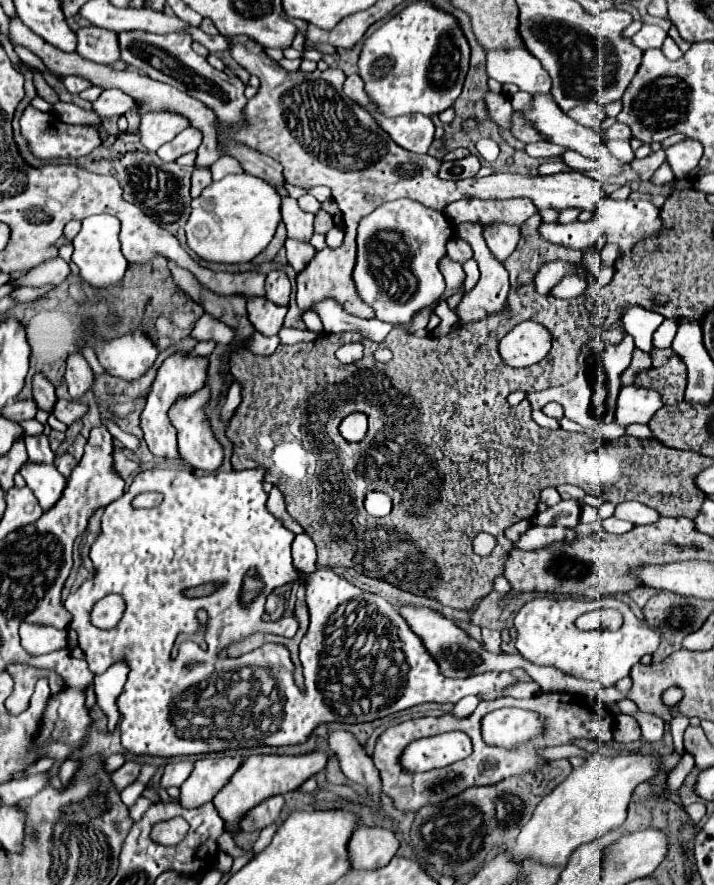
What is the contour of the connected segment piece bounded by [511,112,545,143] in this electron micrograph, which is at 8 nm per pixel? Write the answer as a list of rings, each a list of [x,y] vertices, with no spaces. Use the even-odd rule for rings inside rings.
[[[513,112],[513,116],[511,116],[511,134],[513,134],[517,140],[525,143],[545,140],[545,136],[539,134],[527,118],[519,116],[519,112]]]

